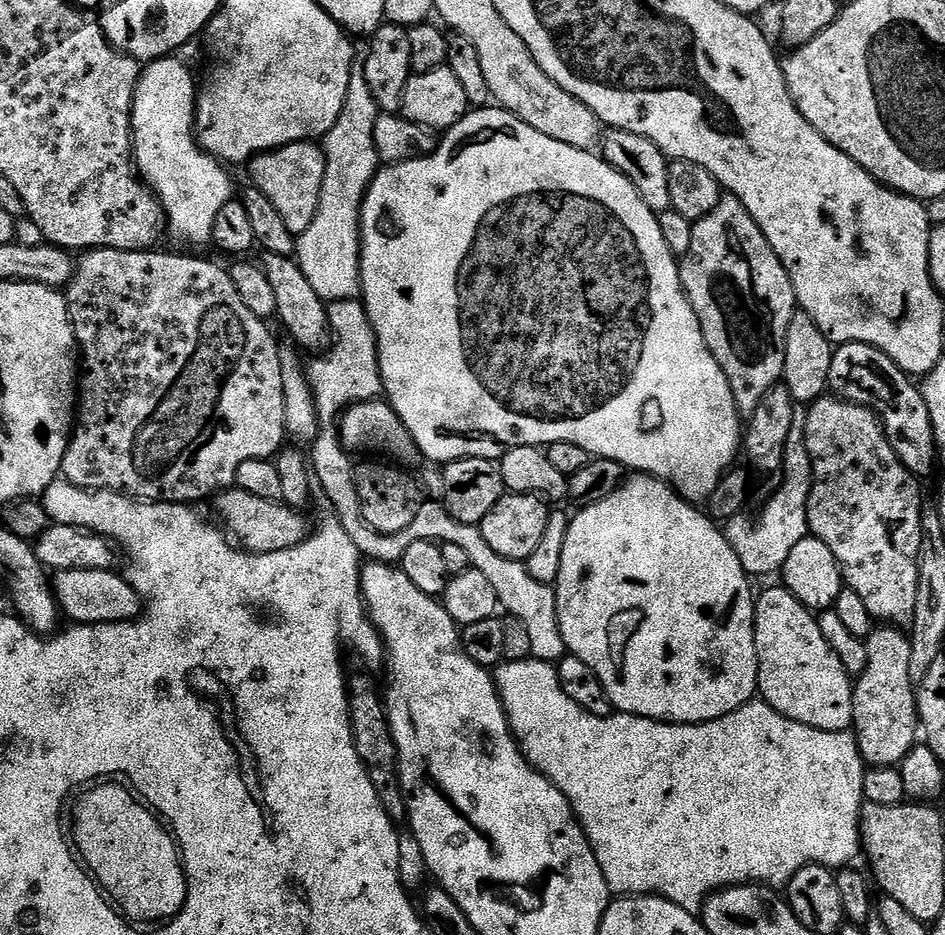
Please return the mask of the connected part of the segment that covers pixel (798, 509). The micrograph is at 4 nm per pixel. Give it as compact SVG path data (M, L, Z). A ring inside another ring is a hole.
M800 426L790 434L784 471L779 481L780 489L769 498L768 505L760 512L760 517L751 520L748 514L741 514L727 521L728 540L734 546L742 566L753 578L768 576L771 572L779 573L786 558L790 558L790 550L794 550L794 546L798 546L798 542L802 542L805 536L809 535L808 499L812 494L814 458L808 453L808 447L804 444L804 434L803 427Z

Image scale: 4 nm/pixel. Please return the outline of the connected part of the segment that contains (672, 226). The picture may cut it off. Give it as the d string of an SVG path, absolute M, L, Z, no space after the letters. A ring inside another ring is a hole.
M621 128L609 131L603 137L603 146L602 155L604 159L631 178L636 184L637 190L643 194L649 206L652 207L652 211L659 214L662 234L666 238L668 245L671 246L672 251L677 254L687 252L692 241L693 221L687 220L685 216L678 214L674 210L669 210L672 208L669 157L665 156L664 151L654 142L650 142L650 138L646 138L642 134L634 134L630 130L622 130ZM666 210L668 212L664 212Z

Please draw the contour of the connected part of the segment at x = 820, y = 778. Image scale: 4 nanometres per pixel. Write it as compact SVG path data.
M529 658L508 660L495 669L496 687L504 699L508 711L508 721L516 734L517 741L525 756L539 768L553 783L559 785L564 796L572 804L584 826L584 832L592 843L598 862L608 879L609 889L616 894L655 894L673 900L678 906L689 910L700 910L705 900L722 888L734 884L759 882L769 886L787 886L807 864L822 864L833 870L851 865L856 855L862 852L860 823L866 803L864 799L864 773L866 761L862 744L851 731L827 732L794 722L778 710L765 704L763 699L753 698L738 710L705 724L670 724L667 720L651 720L645 716L609 714L599 716L588 712L564 688L560 673L551 663Z

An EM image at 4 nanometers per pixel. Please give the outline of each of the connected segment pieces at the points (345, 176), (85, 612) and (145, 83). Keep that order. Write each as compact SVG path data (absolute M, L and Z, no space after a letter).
M360 70L353 71L350 78L350 90L346 94L346 102L342 106L342 114L338 114L338 122L323 137L322 147L328 159L326 164L326 178L322 184L322 198L318 206L318 214L306 230L299 233L296 241L296 255L294 257L301 270L310 278L314 290L326 302L350 300L361 295L360 286L360 252L362 249L362 213L364 210L364 196L372 179L382 167L382 161L374 138L374 128L377 118L382 111L375 94L372 92L372 81Z
M71 568L56 572L54 591L61 613L78 624L112 624L114 621L136 620L146 608L146 601L127 575L119 576L112 568Z
M165 58L151 61L141 71L136 87L136 98L132 103L132 135L134 137L134 159L141 177L154 189L164 205L165 215L170 221L170 228L184 240L193 240L200 244L212 240L214 222L218 210L233 199L232 180L228 177L229 169L215 156L208 155L198 143L194 131L196 127L196 101L198 99L198 80L183 64L180 58Z

